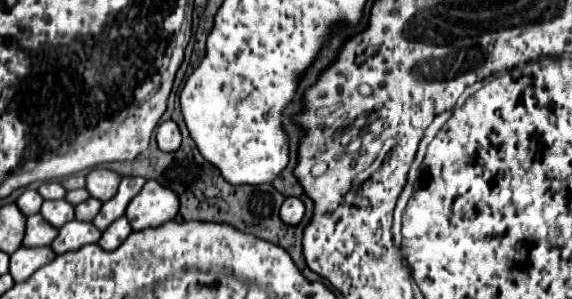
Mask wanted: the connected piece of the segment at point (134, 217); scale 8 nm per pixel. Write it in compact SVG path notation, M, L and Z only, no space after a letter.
M147 180L141 192L129 202L125 216L133 230L143 230L157 228L173 220L177 210L179 210L177 194L155 180Z

